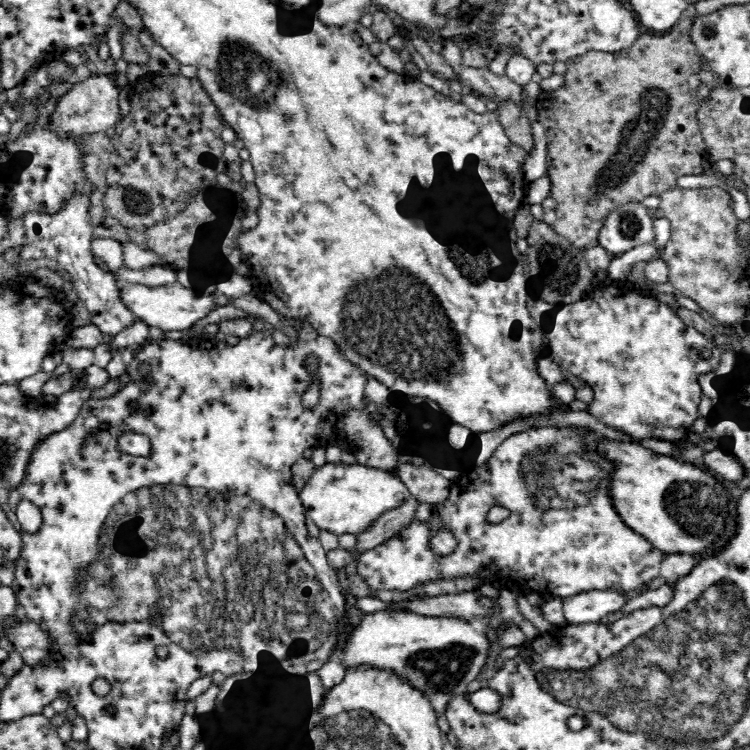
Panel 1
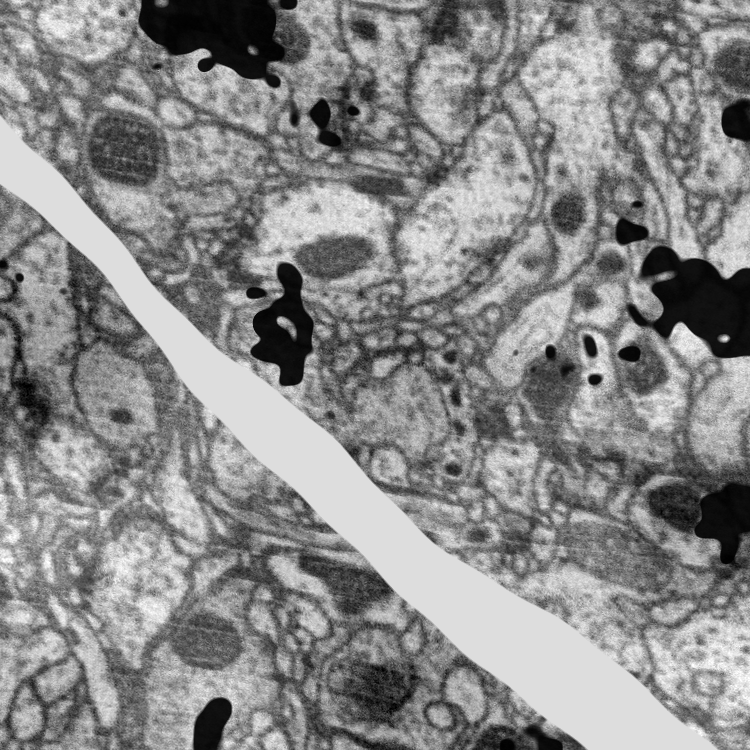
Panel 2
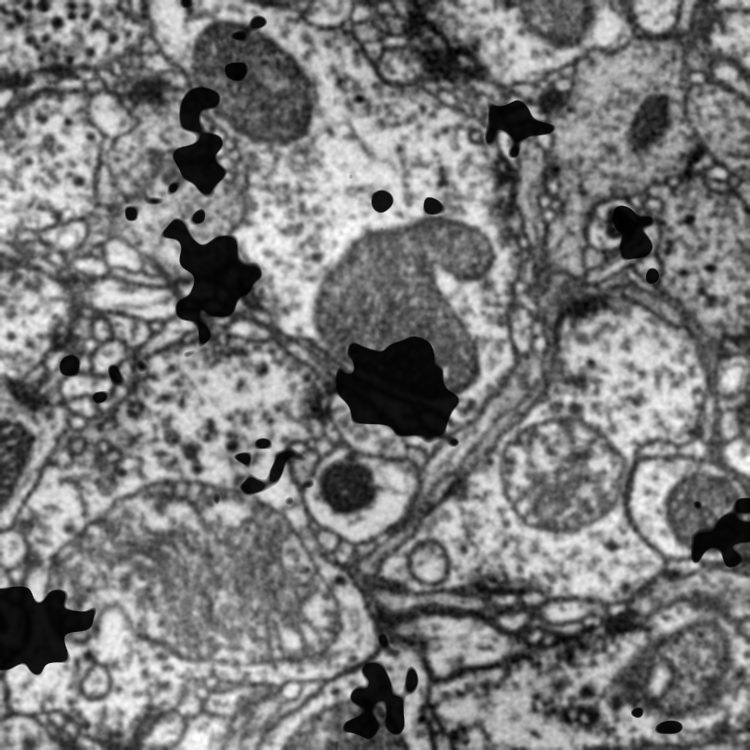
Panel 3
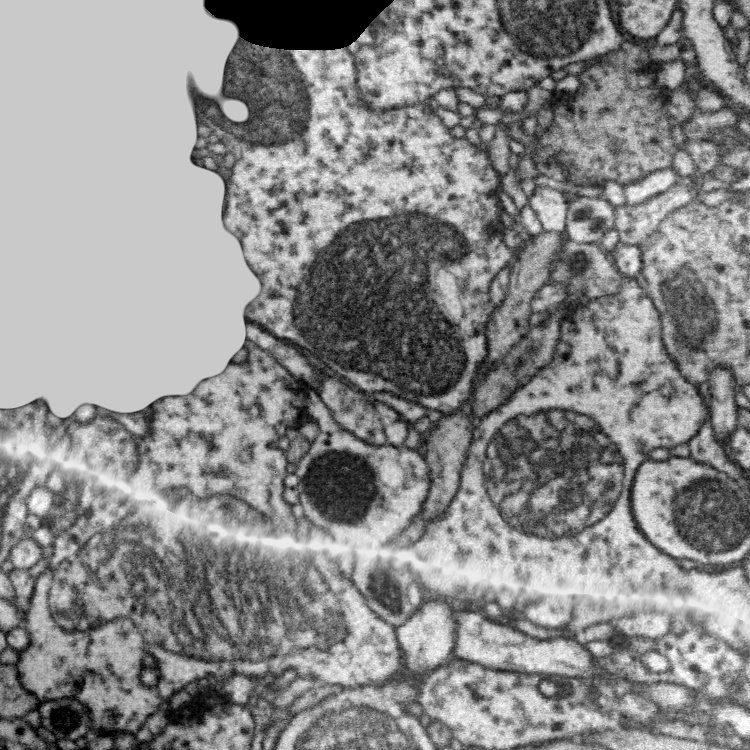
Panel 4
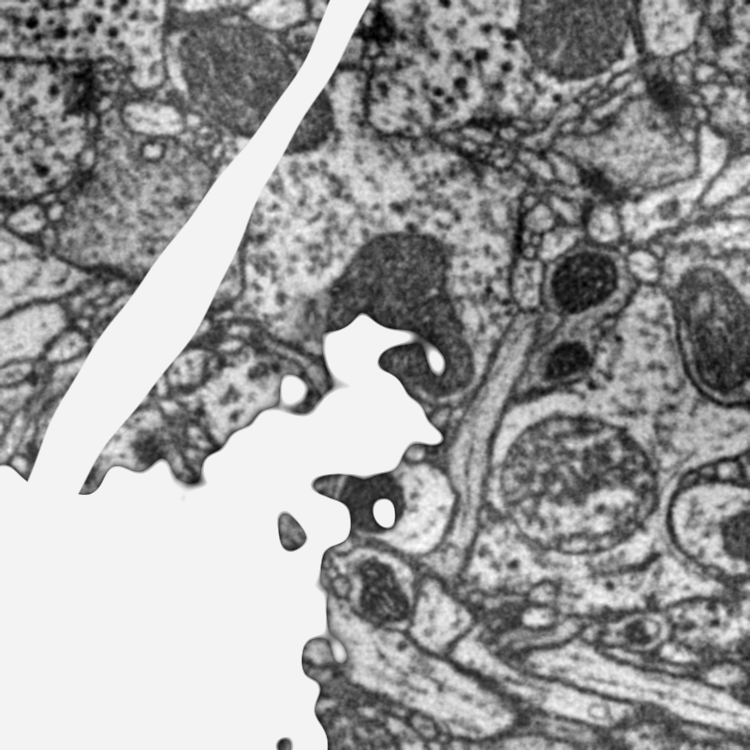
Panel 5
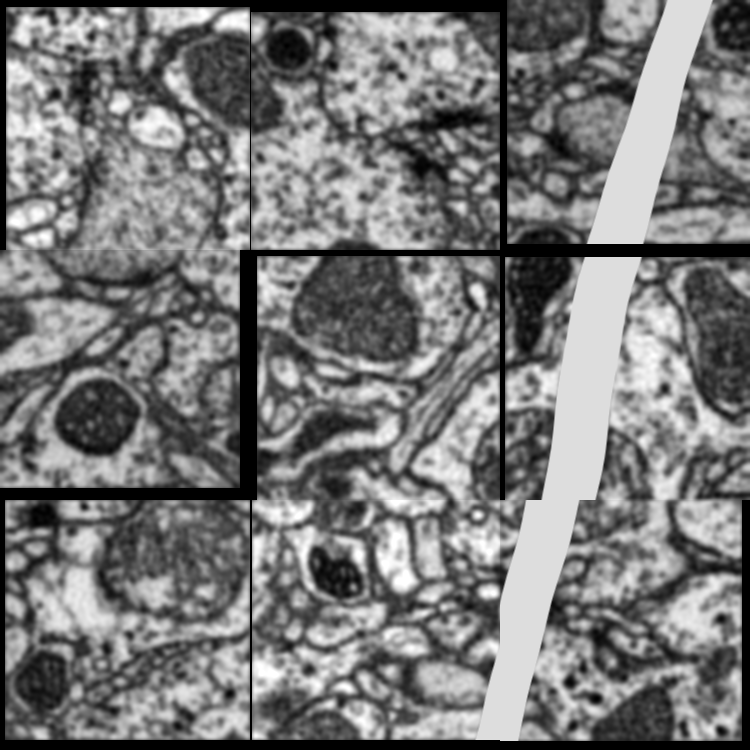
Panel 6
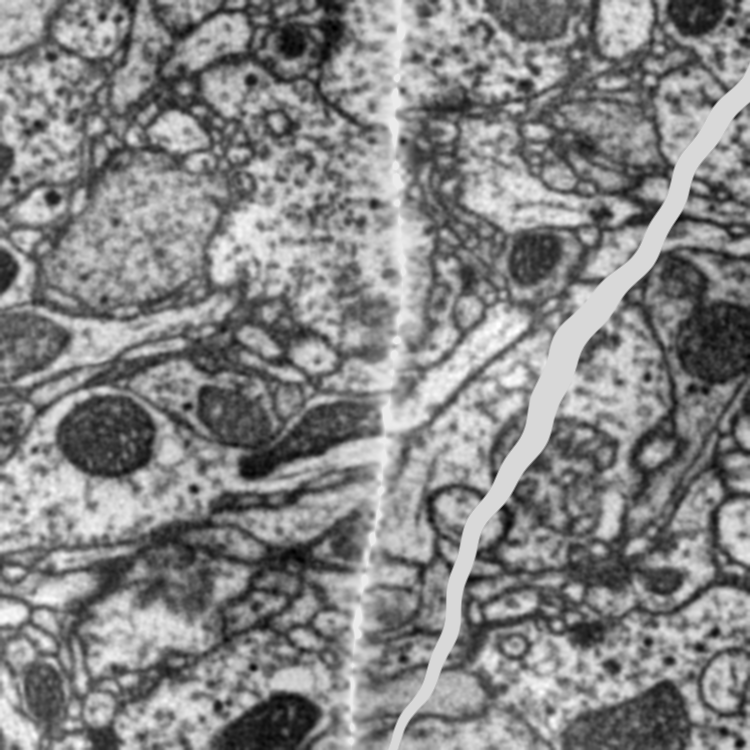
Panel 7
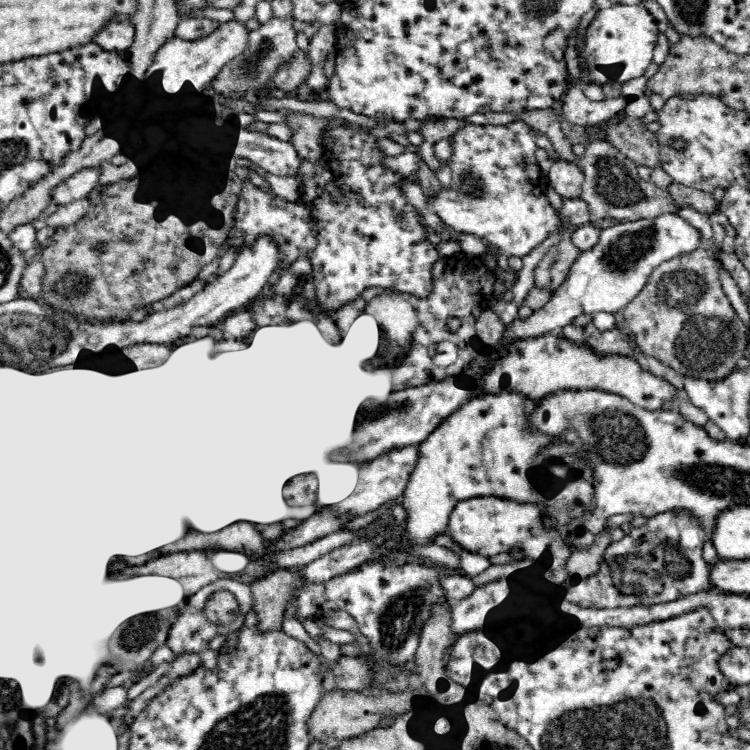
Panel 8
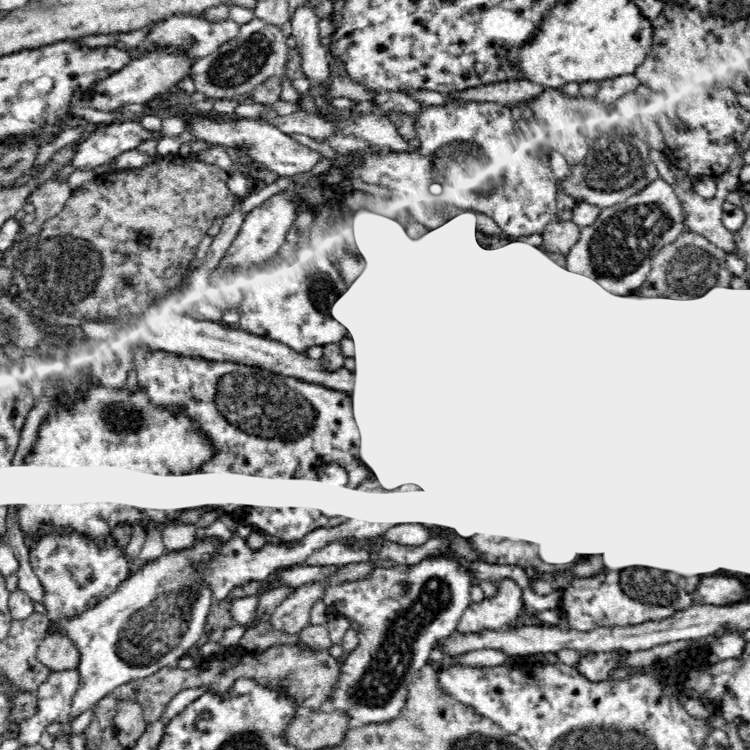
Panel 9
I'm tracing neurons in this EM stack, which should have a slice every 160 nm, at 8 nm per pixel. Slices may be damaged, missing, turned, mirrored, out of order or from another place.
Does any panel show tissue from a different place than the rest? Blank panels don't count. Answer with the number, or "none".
2

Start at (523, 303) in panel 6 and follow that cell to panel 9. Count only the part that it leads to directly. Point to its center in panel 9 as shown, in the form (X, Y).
(560, 237)

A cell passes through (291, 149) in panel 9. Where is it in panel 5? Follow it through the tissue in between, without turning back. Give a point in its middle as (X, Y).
(147, 116)

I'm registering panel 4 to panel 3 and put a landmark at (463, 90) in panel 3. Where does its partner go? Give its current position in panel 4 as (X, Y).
(455, 88)

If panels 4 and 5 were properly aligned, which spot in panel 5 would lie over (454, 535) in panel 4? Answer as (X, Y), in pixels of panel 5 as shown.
(475, 543)

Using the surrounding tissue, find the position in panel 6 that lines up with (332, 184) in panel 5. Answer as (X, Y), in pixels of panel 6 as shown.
(293, 180)

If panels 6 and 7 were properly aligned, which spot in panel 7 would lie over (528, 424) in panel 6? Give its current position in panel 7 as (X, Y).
(559, 424)

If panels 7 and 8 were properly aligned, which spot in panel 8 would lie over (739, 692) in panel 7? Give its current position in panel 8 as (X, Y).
(722, 690)

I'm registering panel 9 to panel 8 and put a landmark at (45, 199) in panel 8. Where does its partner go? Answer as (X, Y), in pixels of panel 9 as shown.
(37, 188)

